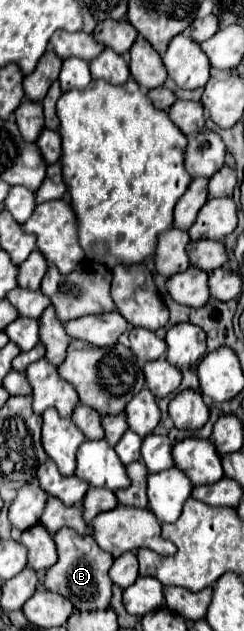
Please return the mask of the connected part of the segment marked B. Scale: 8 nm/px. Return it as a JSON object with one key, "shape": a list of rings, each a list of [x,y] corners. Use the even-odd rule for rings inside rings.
{"shape":[[[60,529],[54,535],[54,541],[58,547],[58,563],[52,565],[46,573],[46,589],[64,595],[76,609],[106,609],[112,597],[112,579],[108,577],[108,569],[114,557],[102,551],[92,535],[80,535],[74,529]]]}

